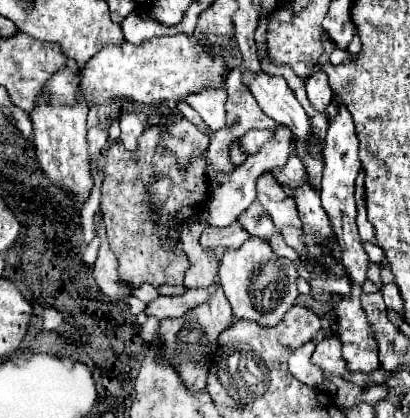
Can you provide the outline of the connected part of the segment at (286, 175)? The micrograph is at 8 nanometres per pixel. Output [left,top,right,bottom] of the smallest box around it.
[272,156,308,188]

